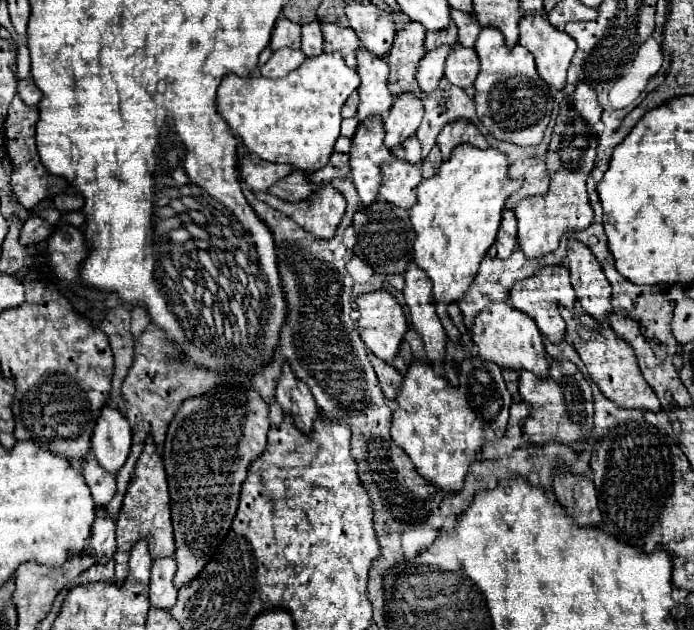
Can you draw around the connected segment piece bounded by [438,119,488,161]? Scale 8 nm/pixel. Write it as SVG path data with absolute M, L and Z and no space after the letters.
M458 119L454 123L448 123L438 135L438 147L442 151L442 159L448 161L452 149L462 143L470 143L474 147L488 149L488 143L484 135L478 131L478 127L474 127L472 123L466 123L466 119Z

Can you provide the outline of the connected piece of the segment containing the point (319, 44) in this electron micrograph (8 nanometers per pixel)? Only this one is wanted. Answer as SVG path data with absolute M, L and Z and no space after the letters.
M318 21L302 27L302 51L308 57L324 53L324 35L322 35L322 25Z

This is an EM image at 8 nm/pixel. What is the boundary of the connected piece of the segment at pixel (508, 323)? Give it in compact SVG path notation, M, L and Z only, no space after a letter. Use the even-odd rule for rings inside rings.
M494 303L494 307L486 307L486 311L482 311L482 315L474 321L472 339L480 351L480 357L496 363L500 369L530 371L542 379L548 375L548 357L544 351L542 333L528 315L520 313L510 303Z

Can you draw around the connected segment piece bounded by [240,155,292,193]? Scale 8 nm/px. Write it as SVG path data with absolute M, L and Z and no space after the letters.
M246 155L244 161L240 163L242 167L242 177L244 181L254 189L268 193L268 187L290 175L292 167L290 165L280 165L280 163L270 163L264 159L258 159L256 155Z

